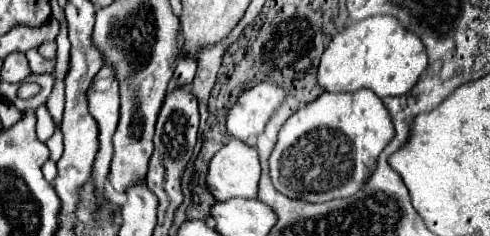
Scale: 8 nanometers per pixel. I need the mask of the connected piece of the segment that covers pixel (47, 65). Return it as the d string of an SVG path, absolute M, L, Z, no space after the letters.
M37 48L28 50L26 52L26 57L29 62L30 70L32 70L32 74L50 74L50 72L54 72L56 60L48 60L48 58L40 56Z

